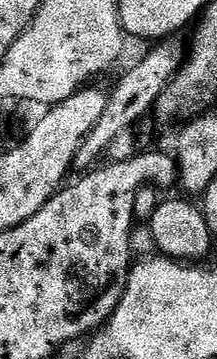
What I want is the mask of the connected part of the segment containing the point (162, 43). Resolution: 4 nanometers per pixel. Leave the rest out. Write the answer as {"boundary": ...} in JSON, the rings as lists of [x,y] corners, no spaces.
{"boundary":[[[173,36],[167,40],[160,40],[156,46],[137,66],[132,66],[116,82],[116,87],[108,94],[106,112],[102,112],[102,120],[94,124],[94,132],[88,134],[88,138],[82,144],[82,148],[76,153],[75,169],[80,172],[87,171],[97,161],[96,157],[103,155],[108,145],[123,132],[129,129],[144,113],[151,111],[164,89],[172,82],[172,77],[179,72],[184,65],[186,46],[180,43],[179,37]]]}

